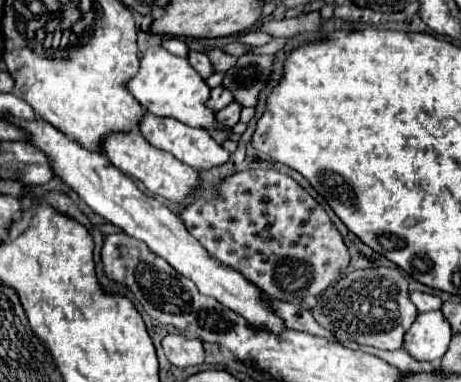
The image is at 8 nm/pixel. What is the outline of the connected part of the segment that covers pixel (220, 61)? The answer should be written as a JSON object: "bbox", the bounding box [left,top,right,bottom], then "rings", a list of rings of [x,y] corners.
{"bbox":[208,49,236,73],"rings":[[[212,49],[212,51],[208,51],[208,57],[210,57],[210,63],[212,63],[212,67],[214,67],[214,73],[224,73],[224,71],[228,71],[230,67],[234,67],[234,63],[236,63],[236,57],[224,53],[222,49]]]}

